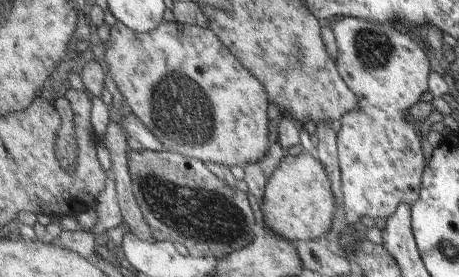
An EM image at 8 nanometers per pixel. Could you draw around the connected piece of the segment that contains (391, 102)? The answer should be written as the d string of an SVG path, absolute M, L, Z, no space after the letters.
M339 17L329 26L336 42L337 72L347 88L356 95L357 109L350 110L339 118L339 131L336 133L338 167L340 168L340 189L344 200L344 215L349 226L367 216L373 220L385 220L393 214L397 204L410 206L420 197L420 182L426 164L421 155L420 136L415 134L413 123L407 120L406 112L427 91L429 62L421 48L405 34L391 25L383 25L356 19Z

